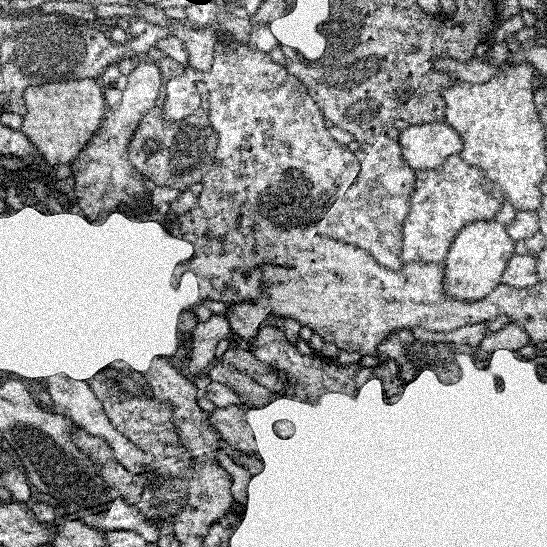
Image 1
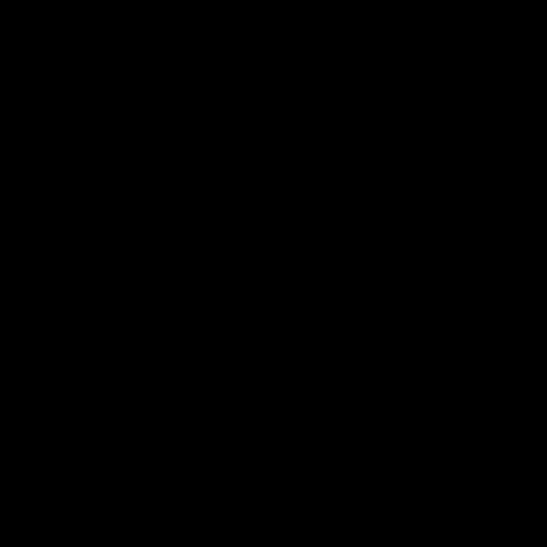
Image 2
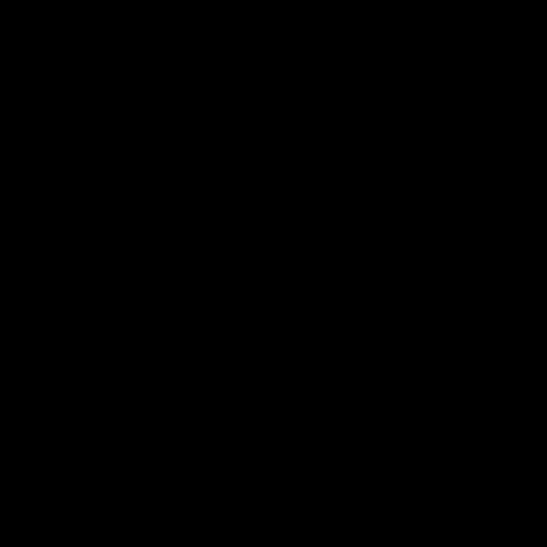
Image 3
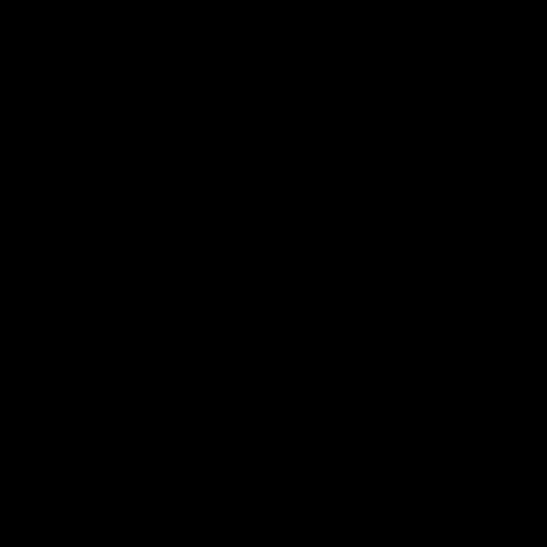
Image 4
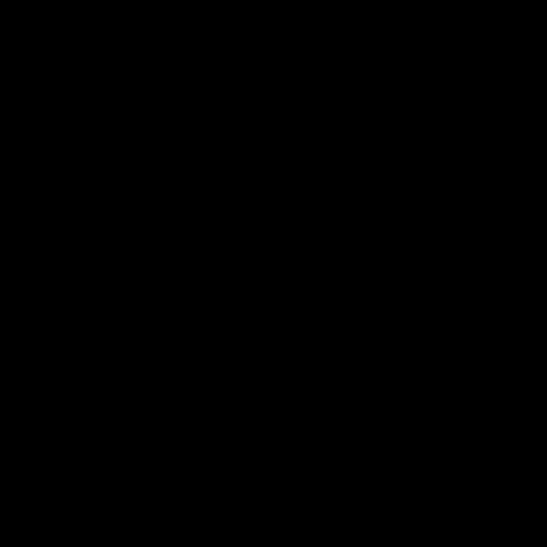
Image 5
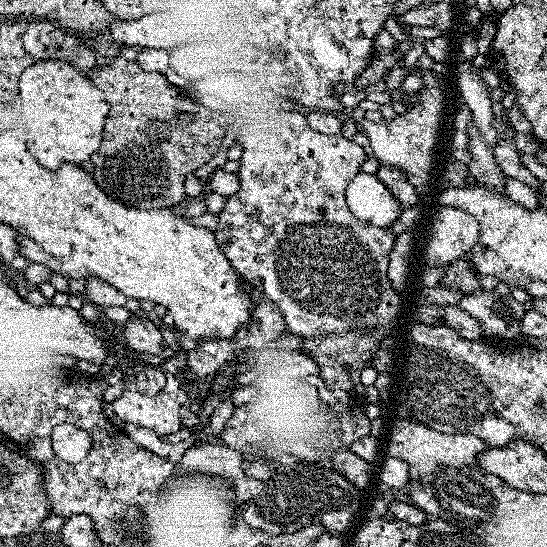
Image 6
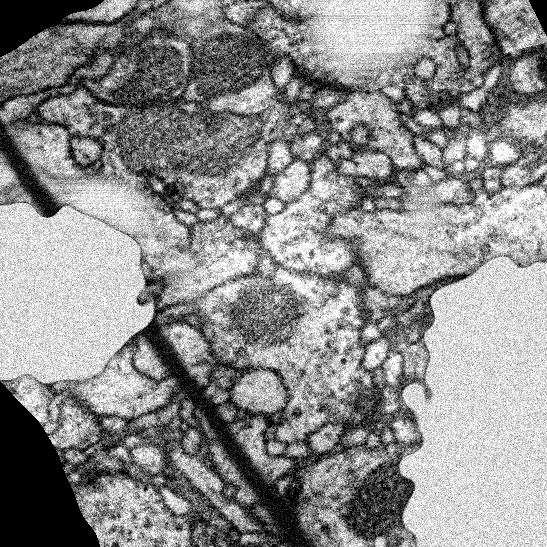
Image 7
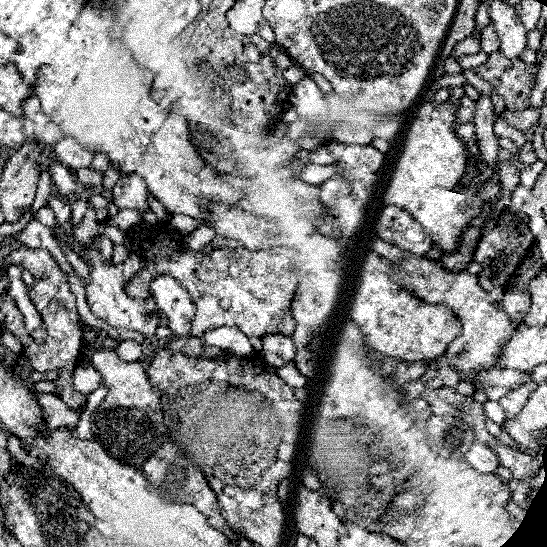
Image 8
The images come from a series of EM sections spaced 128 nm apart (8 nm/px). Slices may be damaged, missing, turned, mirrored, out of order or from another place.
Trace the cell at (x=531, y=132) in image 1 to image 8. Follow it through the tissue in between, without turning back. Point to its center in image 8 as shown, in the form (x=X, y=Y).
(x=407, y=164)

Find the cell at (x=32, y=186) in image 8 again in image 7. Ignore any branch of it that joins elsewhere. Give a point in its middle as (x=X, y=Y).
(x=525, y=76)

